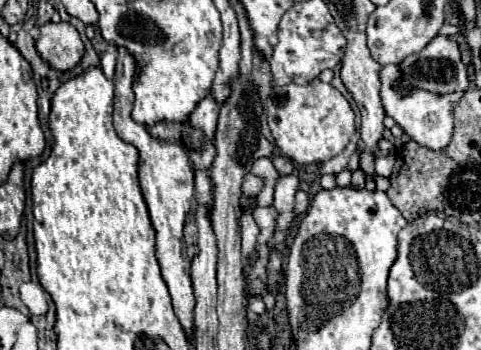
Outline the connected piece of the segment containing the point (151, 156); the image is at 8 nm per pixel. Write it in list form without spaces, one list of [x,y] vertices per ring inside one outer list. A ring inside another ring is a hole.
[[[119,48],[117,56],[117,70],[115,70],[115,112],[113,112],[113,126],[121,140],[133,144],[141,154],[139,164],[139,184],[143,190],[143,198],[147,202],[151,222],[157,234],[157,260],[161,264],[163,278],[169,286],[175,314],[179,316],[183,328],[187,334],[191,334],[193,326],[193,308],[195,308],[195,296],[191,286],[191,260],[185,254],[185,240],[183,240],[183,224],[191,210],[191,204],[195,200],[195,182],[193,182],[193,166],[189,162],[187,150],[179,144],[169,144],[163,140],[155,140],[147,134],[145,124],[137,124],[131,120],[131,108],[133,108],[133,74],[135,74],[135,60],[131,54],[127,54],[123,48]]]

